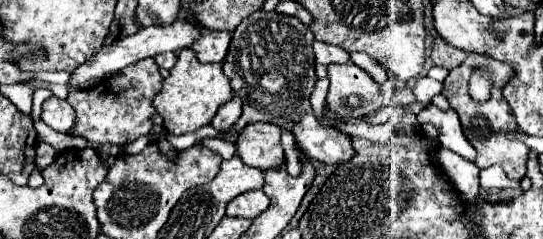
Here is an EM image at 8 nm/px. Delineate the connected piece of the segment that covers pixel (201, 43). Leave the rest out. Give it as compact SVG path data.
M201 26L199 38L189 46L199 62L223 62L225 50L229 48L231 32L207 30Z

